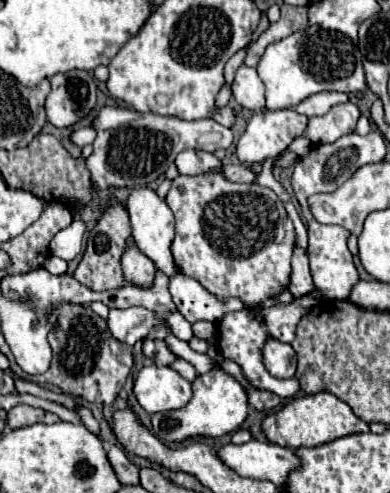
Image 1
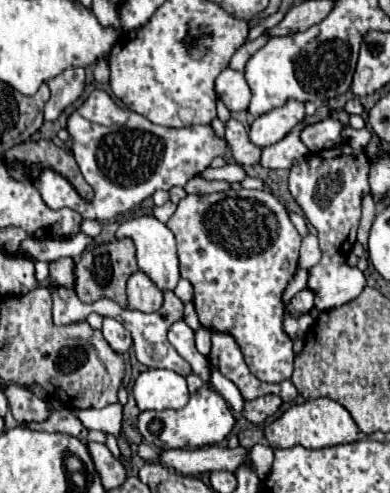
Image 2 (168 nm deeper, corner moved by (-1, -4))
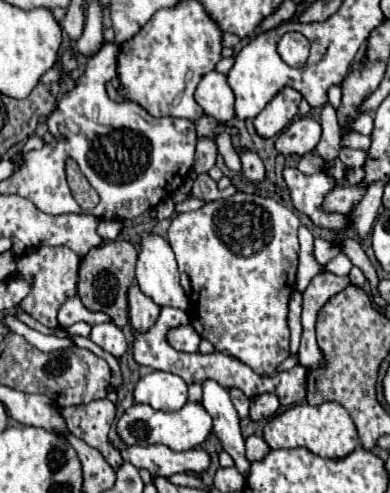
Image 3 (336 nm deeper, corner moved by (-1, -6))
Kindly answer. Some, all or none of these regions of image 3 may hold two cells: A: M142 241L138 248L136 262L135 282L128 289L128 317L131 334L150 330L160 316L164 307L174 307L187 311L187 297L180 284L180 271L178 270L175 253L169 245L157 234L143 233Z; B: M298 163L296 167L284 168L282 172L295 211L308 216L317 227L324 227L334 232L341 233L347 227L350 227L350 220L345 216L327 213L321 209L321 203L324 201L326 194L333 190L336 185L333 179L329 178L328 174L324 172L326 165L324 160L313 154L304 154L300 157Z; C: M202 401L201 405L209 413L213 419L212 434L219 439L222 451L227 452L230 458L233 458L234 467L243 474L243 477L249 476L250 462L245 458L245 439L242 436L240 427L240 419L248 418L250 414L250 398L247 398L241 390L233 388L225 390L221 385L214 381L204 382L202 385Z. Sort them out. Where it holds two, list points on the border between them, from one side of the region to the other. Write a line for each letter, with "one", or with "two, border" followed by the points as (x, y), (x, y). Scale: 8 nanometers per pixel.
A: two, border (134, 282), (147, 296), (161, 308)
B: two, border (296, 167), (307, 175), (323, 171)
C: two, border (228, 391), (232, 404), (240, 418)

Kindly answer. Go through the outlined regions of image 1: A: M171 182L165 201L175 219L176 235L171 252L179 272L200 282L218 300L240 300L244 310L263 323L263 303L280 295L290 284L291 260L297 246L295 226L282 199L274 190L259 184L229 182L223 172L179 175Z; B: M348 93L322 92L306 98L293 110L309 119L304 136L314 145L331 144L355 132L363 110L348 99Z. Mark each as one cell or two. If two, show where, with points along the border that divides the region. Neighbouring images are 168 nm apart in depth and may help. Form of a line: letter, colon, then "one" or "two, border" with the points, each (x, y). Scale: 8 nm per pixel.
A: one
B: two, border (348, 101), (338, 103), (330, 107), (322, 115), (312, 116), (309, 119)

